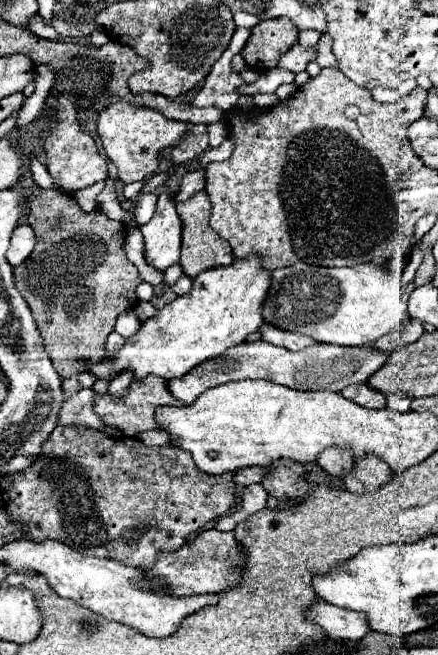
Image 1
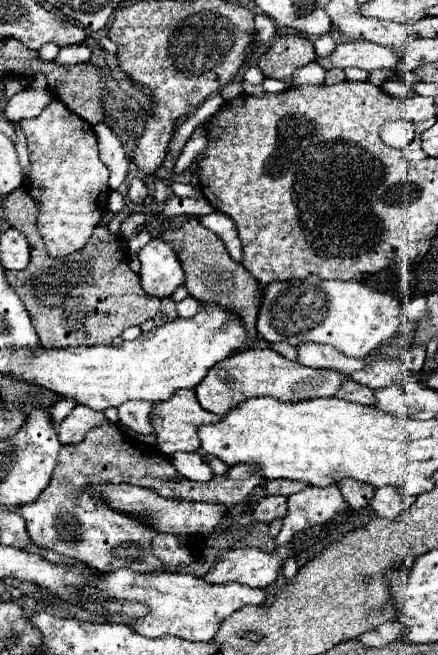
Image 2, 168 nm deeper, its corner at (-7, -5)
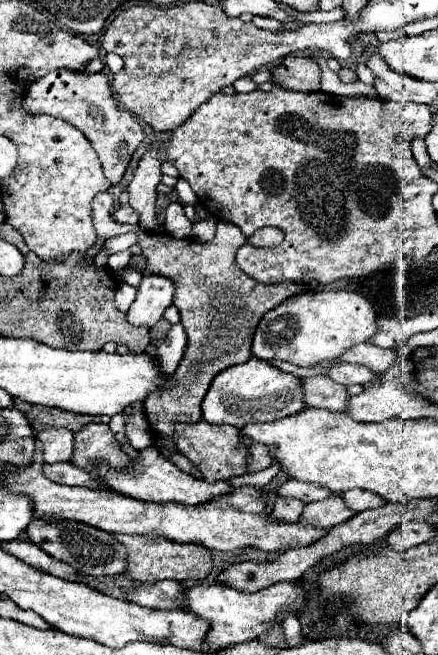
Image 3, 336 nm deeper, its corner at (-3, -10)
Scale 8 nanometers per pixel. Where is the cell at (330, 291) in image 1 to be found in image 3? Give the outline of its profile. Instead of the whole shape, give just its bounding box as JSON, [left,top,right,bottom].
[253,290,377,368]

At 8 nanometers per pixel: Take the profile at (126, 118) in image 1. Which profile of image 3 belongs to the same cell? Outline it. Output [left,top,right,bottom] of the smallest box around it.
[113,206,137,224]

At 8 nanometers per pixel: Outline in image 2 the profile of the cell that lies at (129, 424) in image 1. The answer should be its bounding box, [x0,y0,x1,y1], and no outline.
[149,389,219,455]

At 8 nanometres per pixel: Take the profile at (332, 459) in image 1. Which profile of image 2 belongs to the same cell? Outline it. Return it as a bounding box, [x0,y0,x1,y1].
[337,479,375,509]

